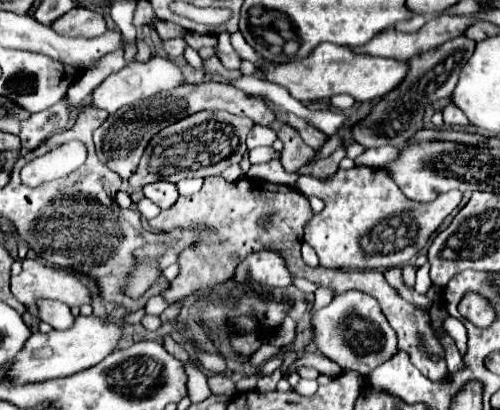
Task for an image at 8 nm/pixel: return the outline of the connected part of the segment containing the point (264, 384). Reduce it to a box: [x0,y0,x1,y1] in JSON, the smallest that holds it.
[257,369,282,393]

